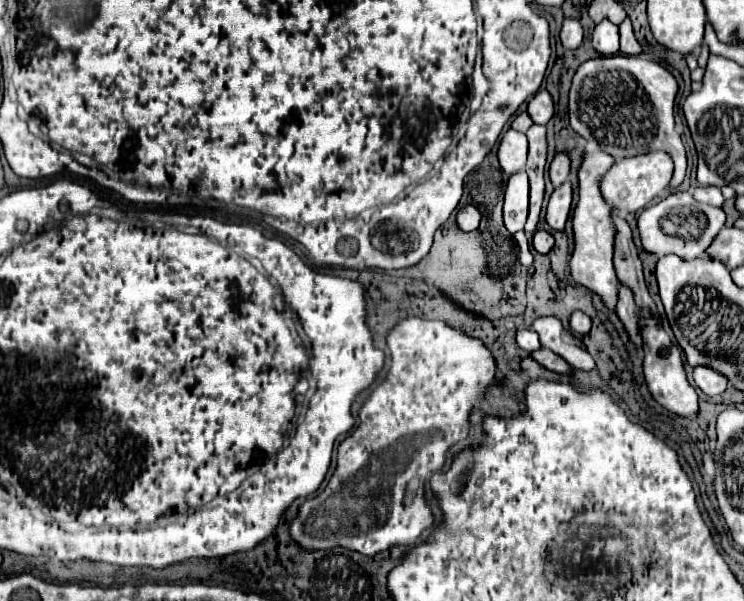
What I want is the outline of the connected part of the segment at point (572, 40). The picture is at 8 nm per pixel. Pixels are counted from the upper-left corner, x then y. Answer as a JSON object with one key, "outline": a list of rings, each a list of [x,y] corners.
{"outline":[[[564,19],[560,41],[564,49],[578,49],[582,45],[582,25],[576,19]]]}

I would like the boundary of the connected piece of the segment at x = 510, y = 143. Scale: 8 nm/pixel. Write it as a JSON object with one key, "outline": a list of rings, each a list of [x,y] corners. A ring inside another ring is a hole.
{"outline":[[[514,129],[506,131],[506,135],[500,141],[498,147],[498,159],[504,169],[504,173],[512,175],[526,167],[526,155],[528,155],[528,139],[524,133],[516,133]]]}

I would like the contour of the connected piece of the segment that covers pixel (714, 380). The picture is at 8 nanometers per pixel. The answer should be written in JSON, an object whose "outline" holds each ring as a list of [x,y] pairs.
{"outline":[[[700,365],[694,367],[694,381],[710,397],[724,393],[728,387],[728,377],[724,377],[722,373],[718,373],[710,367],[700,367]]]}

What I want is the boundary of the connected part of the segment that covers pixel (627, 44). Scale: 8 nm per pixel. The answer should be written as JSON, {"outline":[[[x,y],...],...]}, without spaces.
{"outline":[[[626,19],[622,23],[622,27],[620,27],[620,53],[622,55],[640,55],[642,53],[642,47],[640,47],[640,43],[634,37],[630,19]]]}

